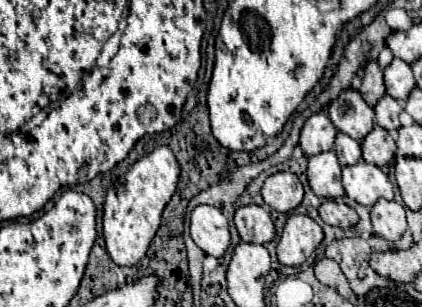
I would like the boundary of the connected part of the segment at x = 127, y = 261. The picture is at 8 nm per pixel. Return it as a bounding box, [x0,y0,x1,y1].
[103,147,179,267]

